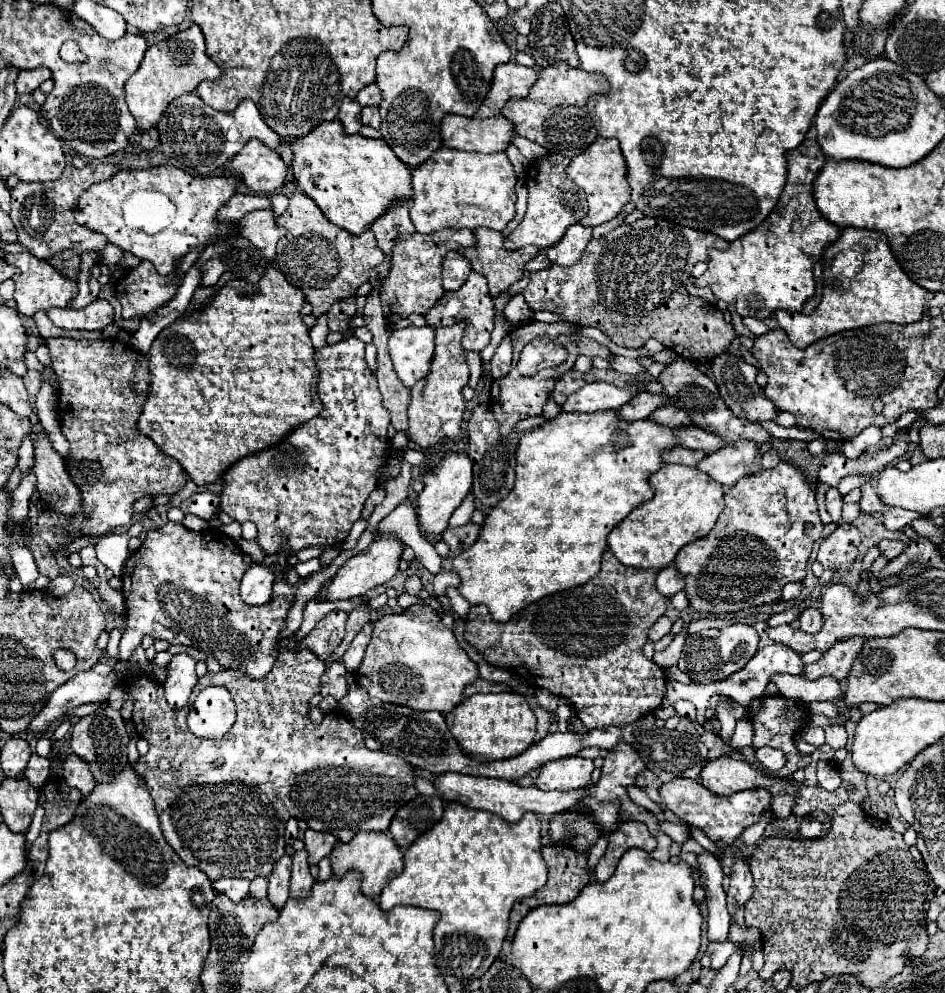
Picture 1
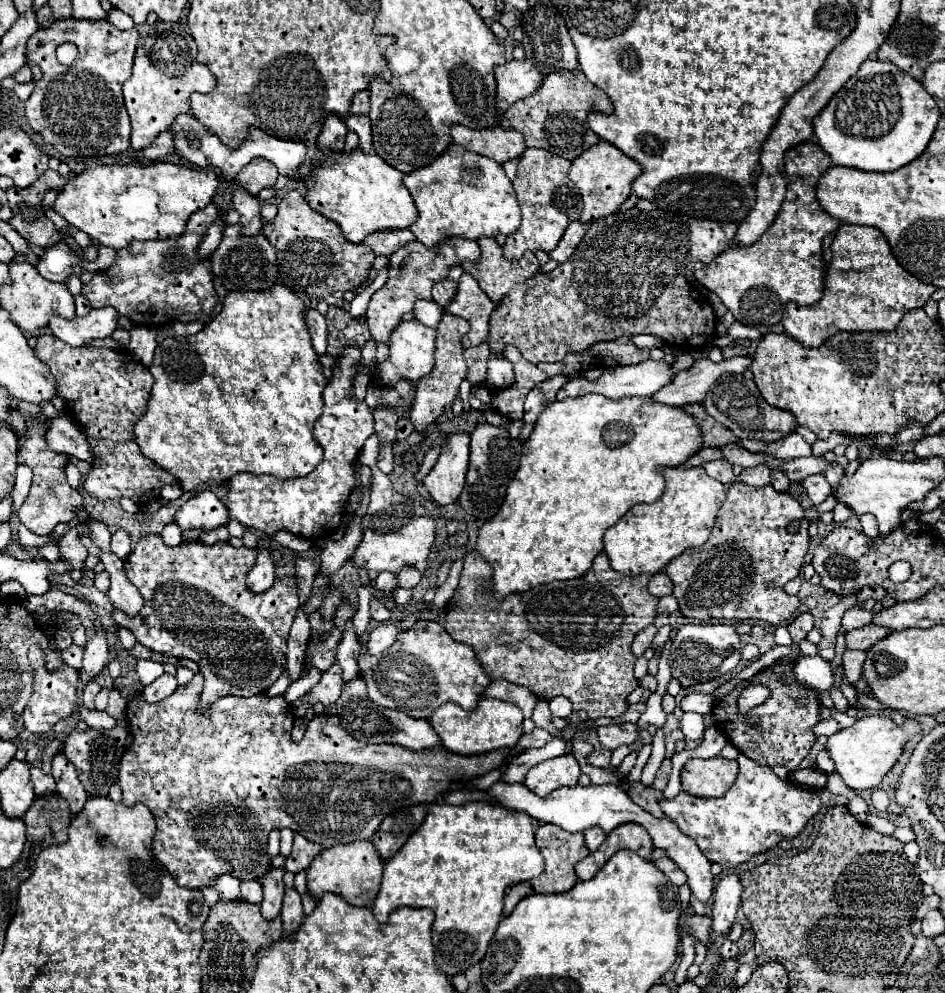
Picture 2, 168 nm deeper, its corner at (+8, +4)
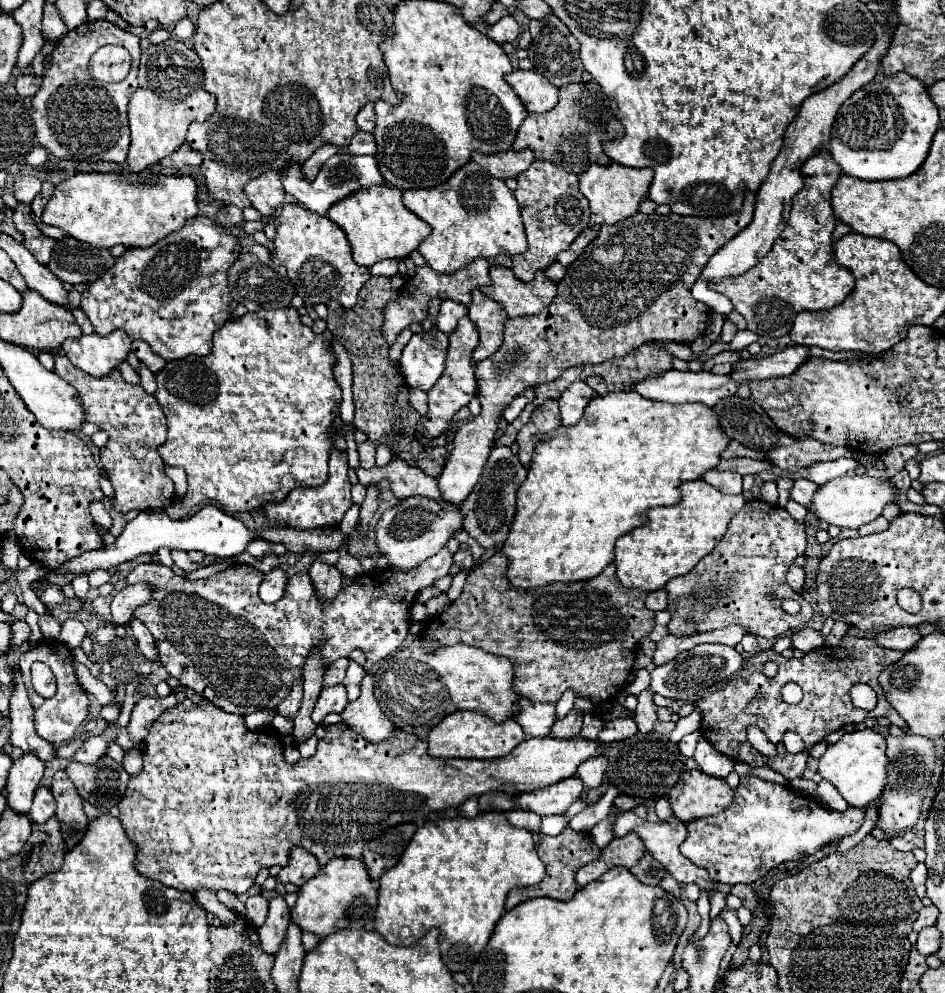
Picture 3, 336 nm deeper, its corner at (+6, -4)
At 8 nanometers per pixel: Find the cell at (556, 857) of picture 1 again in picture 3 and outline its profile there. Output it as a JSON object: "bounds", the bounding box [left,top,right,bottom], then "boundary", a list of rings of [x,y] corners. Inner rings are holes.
{"bounds":[505,828,601,910],"boundary":[[[565,828],[557,836],[543,836],[541,842],[537,844],[537,854],[545,862],[545,866],[547,866],[545,878],[539,884],[529,886],[529,888],[513,888],[509,892],[509,896],[507,896],[507,902],[505,902],[507,910],[513,910],[517,904],[521,904],[525,900],[531,900],[531,898],[539,898],[539,896],[553,898],[553,900],[569,900],[577,892],[575,872],[583,864],[589,864],[589,862],[597,860],[599,854],[601,854],[601,850],[593,844],[593,840],[591,840],[591,836],[587,832],[577,832],[577,830]]]}

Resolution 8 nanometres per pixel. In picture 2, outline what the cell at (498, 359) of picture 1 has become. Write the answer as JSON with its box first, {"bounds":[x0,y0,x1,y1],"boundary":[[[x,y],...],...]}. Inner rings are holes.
{"bounds":[487,356,515,388],"boundary":[[[489,356],[489,370],[487,370],[487,384],[491,388],[507,388],[515,380],[513,364],[507,362],[503,356]]]}

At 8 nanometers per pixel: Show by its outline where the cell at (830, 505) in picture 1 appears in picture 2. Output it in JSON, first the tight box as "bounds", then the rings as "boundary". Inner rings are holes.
{"bounds":[801,474,831,506],"boundary":[[[823,474],[807,476],[807,478],[801,482],[801,486],[805,488],[807,496],[811,498],[811,502],[813,502],[815,506],[817,506],[817,504],[821,504],[821,502],[831,494],[831,486],[829,486],[829,482],[825,480],[825,476],[823,476]]]}

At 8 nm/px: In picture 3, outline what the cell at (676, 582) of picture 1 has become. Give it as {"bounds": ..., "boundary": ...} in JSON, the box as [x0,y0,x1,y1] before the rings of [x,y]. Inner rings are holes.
{"bounds":[645,588,667,612],"boundary":[[[659,588],[657,592],[649,592],[647,598],[645,598],[645,606],[653,612],[665,610],[667,608],[667,592],[663,588]]]}

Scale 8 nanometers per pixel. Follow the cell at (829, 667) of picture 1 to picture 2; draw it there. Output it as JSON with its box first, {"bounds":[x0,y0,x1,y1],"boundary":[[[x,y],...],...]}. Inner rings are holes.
{"bounds":[845,624,891,650],"boundary":[[[867,624],[863,628],[847,632],[845,642],[847,642],[847,648],[853,648],[853,650],[869,650],[875,642],[883,640],[889,634],[891,634],[889,628],[883,628],[877,624]]]}

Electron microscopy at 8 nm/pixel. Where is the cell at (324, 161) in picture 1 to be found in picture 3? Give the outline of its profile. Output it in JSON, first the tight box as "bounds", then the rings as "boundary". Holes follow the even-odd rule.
{"bounds":[327,184,431,266],"boundary":[[[377,184],[377,188],[365,188],[365,192],[353,192],[345,200],[339,200],[327,212],[329,220],[341,226],[353,248],[353,260],[361,266],[371,266],[385,258],[405,258],[429,236],[431,228],[415,216],[401,202],[401,190],[391,184]]]}

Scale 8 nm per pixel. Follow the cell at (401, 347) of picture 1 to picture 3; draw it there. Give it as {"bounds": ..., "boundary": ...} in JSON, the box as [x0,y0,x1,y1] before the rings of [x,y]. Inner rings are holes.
{"bounds":[399,330,447,392],"boundary":[[[435,330],[413,334],[413,338],[403,348],[403,356],[399,360],[401,374],[411,388],[427,392],[435,386],[445,368],[447,344],[447,336],[443,334],[441,340]]]}

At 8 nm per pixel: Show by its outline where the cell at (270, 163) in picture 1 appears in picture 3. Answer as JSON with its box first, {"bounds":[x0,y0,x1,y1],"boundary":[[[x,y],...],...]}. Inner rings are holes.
{"bounds":[245,170,285,216],"boundary":[[[269,170],[245,184],[245,194],[251,200],[251,206],[257,208],[263,216],[269,216],[273,208],[281,206],[285,200],[285,190],[279,180],[279,174]]]}

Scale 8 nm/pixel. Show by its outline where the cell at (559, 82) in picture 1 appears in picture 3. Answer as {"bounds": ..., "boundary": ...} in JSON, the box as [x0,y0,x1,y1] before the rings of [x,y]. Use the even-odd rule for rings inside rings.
{"bounds":[513,82,623,174],"boundary":[[[575,82],[559,88],[559,102],[553,110],[543,114],[527,114],[527,120],[517,130],[513,150],[531,148],[535,158],[549,160],[567,172],[581,174],[589,164],[611,164],[601,148],[601,140],[623,136],[621,122],[613,116],[609,98],[601,92],[597,82]]]}

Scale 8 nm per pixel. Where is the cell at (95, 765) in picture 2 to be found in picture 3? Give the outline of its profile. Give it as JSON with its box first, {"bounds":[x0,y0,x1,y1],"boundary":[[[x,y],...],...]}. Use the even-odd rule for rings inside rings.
{"bounds":[65,754,129,812],"boundary":[[[109,754],[101,756],[95,764],[71,760],[65,772],[73,780],[79,796],[99,812],[109,812],[111,806],[119,804],[129,780],[123,764],[115,762]]]}

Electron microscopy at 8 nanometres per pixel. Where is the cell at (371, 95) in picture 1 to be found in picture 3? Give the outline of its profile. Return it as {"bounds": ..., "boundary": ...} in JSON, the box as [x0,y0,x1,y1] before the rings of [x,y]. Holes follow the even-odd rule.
{"bounds":[357,102,375,132],"boundary":[[[373,102],[365,104],[365,108],[361,108],[361,112],[357,114],[357,126],[365,132],[373,132],[375,128],[375,112],[373,112]]]}

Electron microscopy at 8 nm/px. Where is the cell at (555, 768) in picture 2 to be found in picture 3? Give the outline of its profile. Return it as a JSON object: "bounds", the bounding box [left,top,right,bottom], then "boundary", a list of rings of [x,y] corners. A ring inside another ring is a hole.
{"bounds":[517,776,583,816],"boundary":[[[571,776],[569,780],[559,780],[549,788],[539,788],[537,792],[521,794],[517,798],[517,804],[521,810],[531,810],[541,816],[561,814],[581,796],[581,790],[583,790],[583,782]]]}

